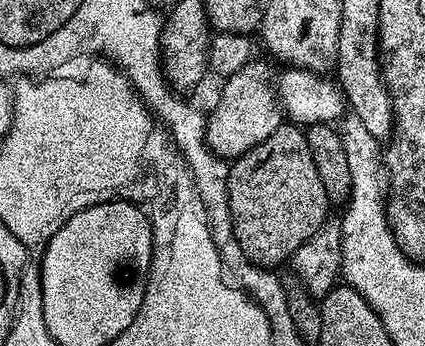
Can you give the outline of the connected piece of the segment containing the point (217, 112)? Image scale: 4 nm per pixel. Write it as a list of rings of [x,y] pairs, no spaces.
[[[251,59],[240,71],[225,78],[222,84],[222,98],[214,105],[214,110],[206,113],[205,148],[215,157],[237,159],[243,157],[252,147],[264,143],[284,125],[284,110],[272,81],[266,76],[270,69],[264,62]]]

